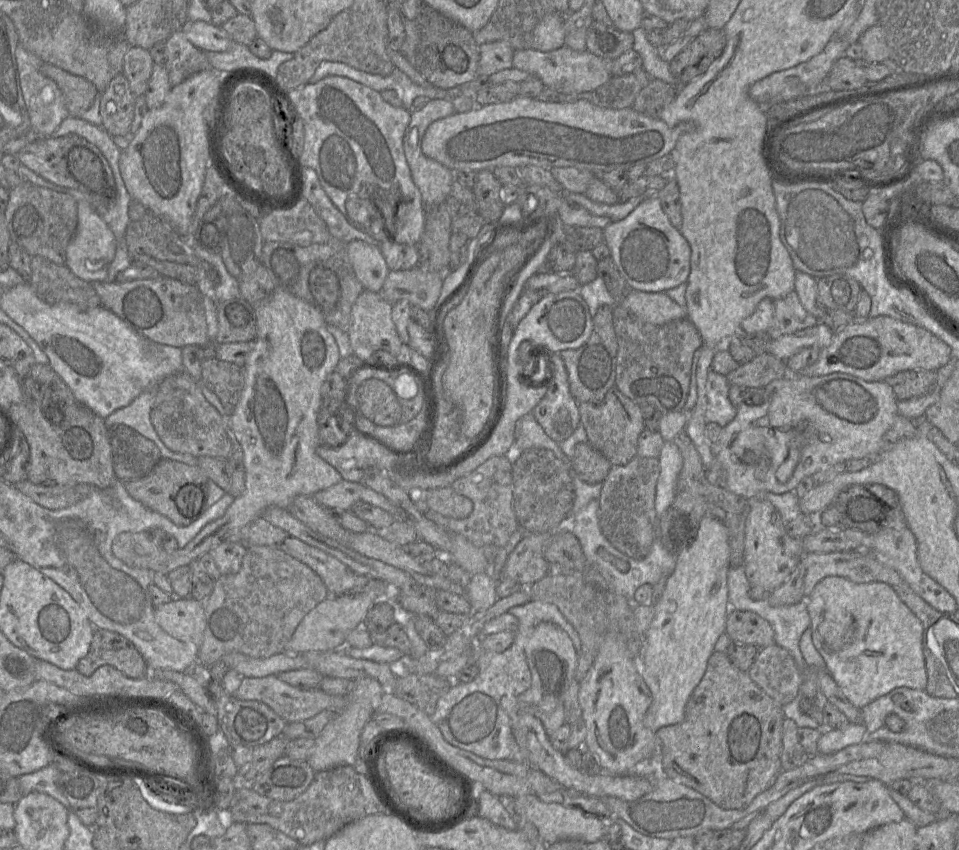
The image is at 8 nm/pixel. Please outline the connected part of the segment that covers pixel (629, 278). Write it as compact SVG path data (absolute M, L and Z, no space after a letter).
M656 196L645 199L626 218L603 229L604 242L619 273L631 290L666 292L687 282L691 249L679 230L672 226Z

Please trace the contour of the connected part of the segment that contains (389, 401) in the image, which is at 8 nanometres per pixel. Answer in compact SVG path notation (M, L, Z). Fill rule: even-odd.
M365 380L357 390L357 401L362 415L375 425L389 427L400 423L402 410L397 394L382 380Z

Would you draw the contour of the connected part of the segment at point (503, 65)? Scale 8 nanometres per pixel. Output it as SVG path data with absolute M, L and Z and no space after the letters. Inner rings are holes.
M495 41L479 45L479 76L489 76L500 70L513 67L512 59L515 50L504 41Z

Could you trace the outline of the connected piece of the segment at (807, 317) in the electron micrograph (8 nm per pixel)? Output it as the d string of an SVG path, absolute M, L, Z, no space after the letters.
M795 291L783 298L773 300L774 317L766 333L771 340L810 328L819 323L801 305Z

